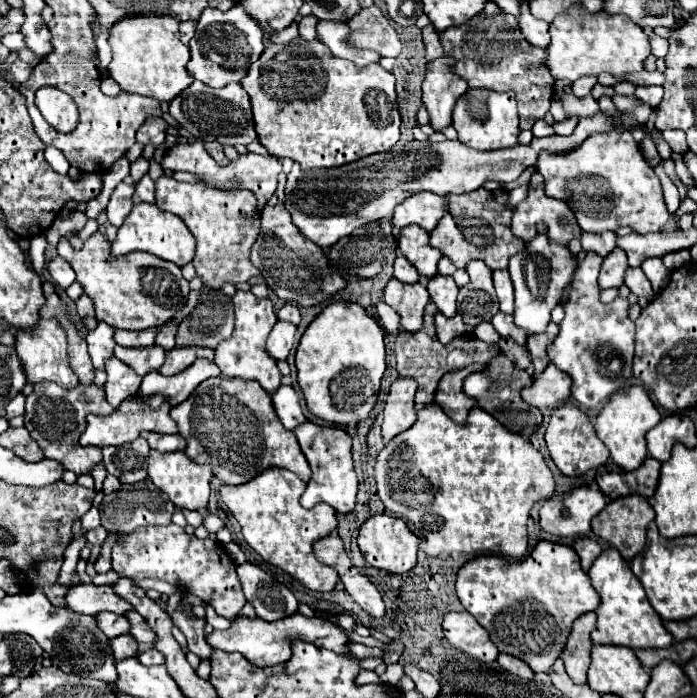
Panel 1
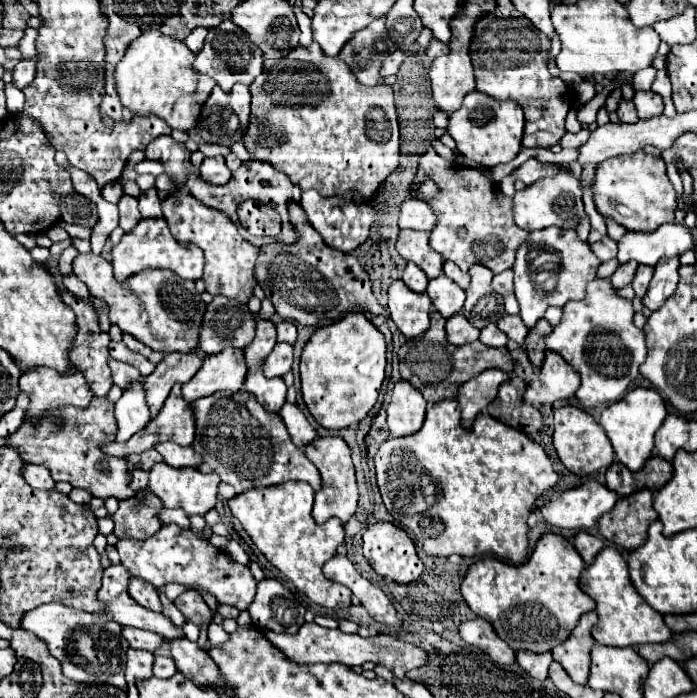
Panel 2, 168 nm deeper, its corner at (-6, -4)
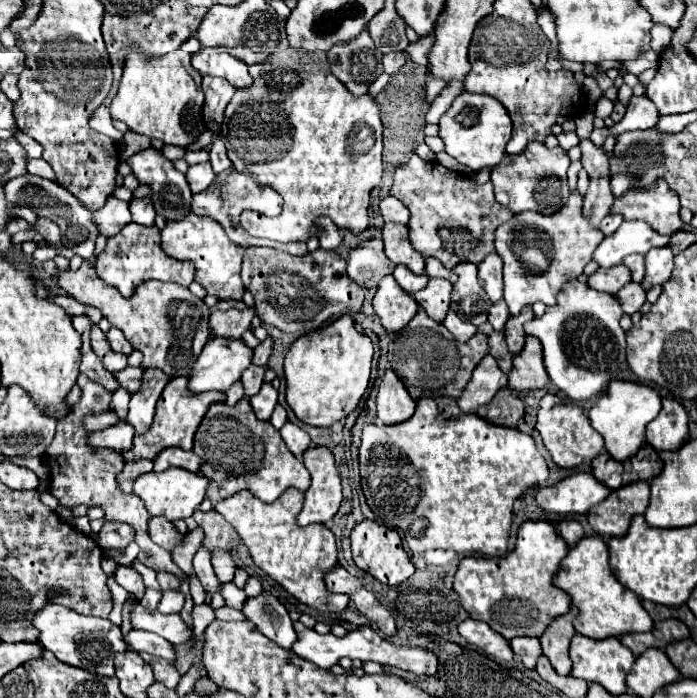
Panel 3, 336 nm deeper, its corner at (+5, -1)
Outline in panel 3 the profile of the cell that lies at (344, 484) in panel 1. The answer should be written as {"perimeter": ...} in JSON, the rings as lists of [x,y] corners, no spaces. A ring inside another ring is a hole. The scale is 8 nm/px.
{"perimeter":[[[311,447],[311,451],[305,451],[303,463],[311,473],[311,487],[305,493],[305,505],[297,515],[297,523],[301,527],[327,523],[341,505],[341,479],[333,453],[325,447]]]}

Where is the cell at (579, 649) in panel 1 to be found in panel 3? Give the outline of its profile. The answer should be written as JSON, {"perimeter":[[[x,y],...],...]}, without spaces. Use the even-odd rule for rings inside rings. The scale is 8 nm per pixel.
{"perimeter":[[[571,607],[569,613],[553,619],[553,623],[545,629],[545,633],[539,637],[543,655],[551,661],[553,669],[559,675],[569,675],[571,673],[571,657],[569,657],[569,641],[575,635],[573,629],[573,619],[577,617],[577,607]]]}

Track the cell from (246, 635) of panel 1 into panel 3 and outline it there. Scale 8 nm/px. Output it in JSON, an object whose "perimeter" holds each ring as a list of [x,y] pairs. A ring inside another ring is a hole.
{"perimeter":[[[301,621],[295,623],[295,631],[299,635],[299,639],[295,641],[293,645],[293,651],[303,657],[303,659],[309,659],[311,663],[323,667],[323,669],[331,669],[333,665],[337,665],[337,661],[341,657],[349,657],[349,659],[361,659],[361,661],[377,661],[381,665],[389,665],[389,667],[399,667],[403,671],[409,671],[409,673],[415,673],[415,675],[435,675],[437,673],[437,667],[439,667],[439,659],[431,653],[431,651],[425,651],[425,649],[411,649],[411,647],[397,647],[385,639],[381,639],[369,625],[363,625],[363,629],[355,629],[355,631],[349,631],[345,637],[335,637],[331,633],[327,635],[319,635],[317,631],[313,629],[307,629]]]}

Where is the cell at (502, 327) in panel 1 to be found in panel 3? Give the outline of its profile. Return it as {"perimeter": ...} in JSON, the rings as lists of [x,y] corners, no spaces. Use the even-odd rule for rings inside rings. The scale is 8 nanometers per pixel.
{"perimeter":[[[499,299],[499,301],[493,303],[493,307],[489,309],[489,323],[495,327],[495,331],[503,331],[507,319],[509,319],[509,309],[507,309],[505,301]]]}

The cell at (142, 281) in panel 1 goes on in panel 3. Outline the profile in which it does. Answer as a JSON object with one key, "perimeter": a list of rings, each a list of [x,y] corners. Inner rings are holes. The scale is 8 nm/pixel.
{"perimeter":[[[83,261],[77,271],[65,271],[59,277],[59,287],[73,299],[97,307],[113,327],[121,329],[131,347],[143,353],[143,369],[161,369],[169,377],[189,377],[197,355],[213,337],[209,331],[211,309],[187,287],[177,283],[147,281],[135,291],[133,297],[125,299],[115,287],[109,287],[97,277],[89,261]]]}

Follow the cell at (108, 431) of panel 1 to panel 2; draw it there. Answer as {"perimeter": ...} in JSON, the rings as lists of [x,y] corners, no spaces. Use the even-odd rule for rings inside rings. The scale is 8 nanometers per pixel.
{"perimeter":[[[180,384],[172,388],[172,394],[166,398],[160,414],[156,414],[156,418],[152,418],[140,434],[134,434],[128,442],[104,442],[100,448],[112,456],[126,456],[134,452],[140,454],[164,440],[172,440],[180,446],[190,446],[194,440],[194,418],[188,402],[184,402],[180,394]]]}

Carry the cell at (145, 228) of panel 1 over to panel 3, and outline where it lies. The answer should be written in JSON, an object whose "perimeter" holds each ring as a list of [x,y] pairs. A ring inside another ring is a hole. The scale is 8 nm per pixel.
{"perimeter":[[[129,223],[117,235],[107,239],[107,247],[103,249],[103,253],[99,253],[99,257],[95,261],[95,271],[97,271],[99,279],[117,287],[123,297],[131,297],[133,291],[149,279],[171,281],[171,283],[189,287],[193,283],[193,275],[195,275],[193,263],[177,261],[163,253],[163,249],[159,245],[159,229],[157,227],[141,227],[137,223]]]}

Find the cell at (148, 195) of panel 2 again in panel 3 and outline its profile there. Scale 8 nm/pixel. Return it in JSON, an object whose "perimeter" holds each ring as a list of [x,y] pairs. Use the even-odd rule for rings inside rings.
{"perimeter":[[[149,197],[131,199],[129,207],[131,207],[133,223],[139,223],[139,225],[145,225],[145,227],[155,225],[155,209],[153,209],[153,203],[151,203]]]}

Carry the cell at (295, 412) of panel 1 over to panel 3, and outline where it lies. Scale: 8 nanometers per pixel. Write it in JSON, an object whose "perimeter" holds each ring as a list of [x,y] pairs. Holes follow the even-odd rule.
{"perimeter":[[[287,421],[287,423],[283,425],[283,429],[281,429],[281,437],[283,437],[287,449],[289,449],[297,459],[301,459],[301,455],[311,447],[309,435],[307,435],[303,429],[299,429],[297,425],[289,423],[289,421]]]}

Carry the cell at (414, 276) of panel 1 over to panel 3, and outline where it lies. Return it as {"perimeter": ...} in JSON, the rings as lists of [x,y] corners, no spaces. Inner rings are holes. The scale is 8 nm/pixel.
{"perimeter":[[[395,267],[393,277],[397,279],[397,283],[399,283],[409,295],[425,289],[425,283],[429,281],[429,277],[427,277],[425,273],[423,273],[423,275],[413,275],[407,267]]]}

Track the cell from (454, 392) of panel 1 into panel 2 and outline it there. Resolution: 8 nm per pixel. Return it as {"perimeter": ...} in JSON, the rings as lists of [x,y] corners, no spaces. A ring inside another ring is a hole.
{"perimeter":[[[484,370],[484,374],[478,374],[476,378],[464,382],[460,386],[460,394],[456,396],[460,408],[462,408],[462,426],[470,428],[476,414],[486,410],[486,406],[496,398],[498,386],[508,380],[508,374],[502,370]]]}

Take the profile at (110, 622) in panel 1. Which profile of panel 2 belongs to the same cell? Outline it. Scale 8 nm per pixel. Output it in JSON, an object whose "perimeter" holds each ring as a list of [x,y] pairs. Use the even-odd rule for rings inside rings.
{"perimeter":[[[122,628],[122,636],[128,640],[130,648],[138,648],[138,650],[148,650],[154,652],[162,646],[164,638],[160,638],[160,634],[154,632],[146,632],[146,630],[136,630],[136,628]]]}

